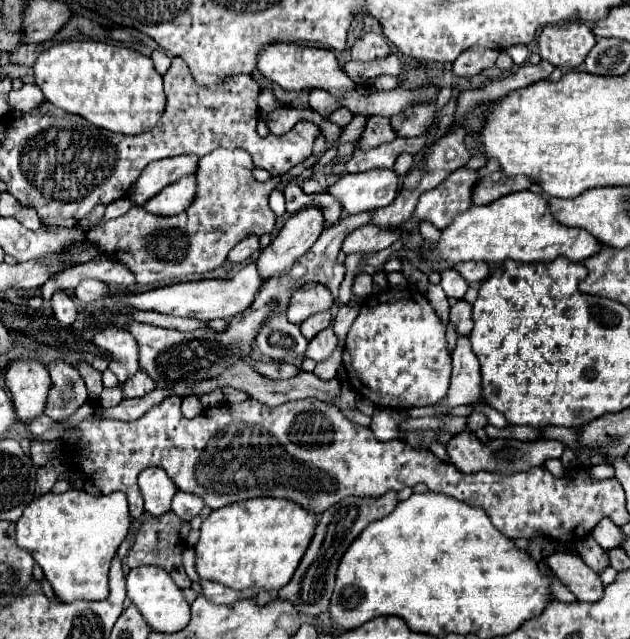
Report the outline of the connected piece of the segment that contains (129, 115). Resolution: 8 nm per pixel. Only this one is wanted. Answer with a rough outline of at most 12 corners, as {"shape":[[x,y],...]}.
{"shape":[[91,39],[33,64],[47,102],[119,134],[165,110],[151,58]]}

